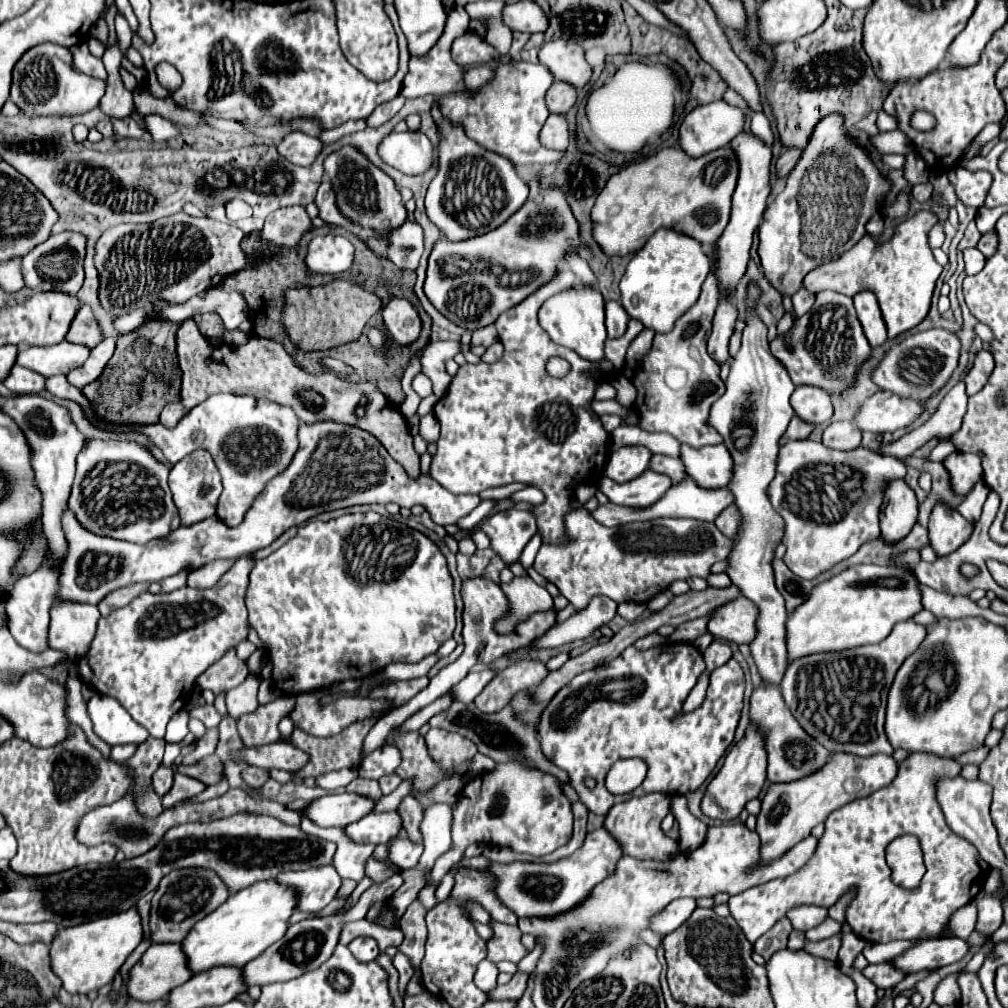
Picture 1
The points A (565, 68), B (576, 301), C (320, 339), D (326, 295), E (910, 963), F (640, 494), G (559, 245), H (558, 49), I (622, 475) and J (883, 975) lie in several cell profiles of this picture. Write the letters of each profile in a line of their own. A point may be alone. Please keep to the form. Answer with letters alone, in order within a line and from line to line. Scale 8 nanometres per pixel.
A H
B
C D
E
F
G
I
J

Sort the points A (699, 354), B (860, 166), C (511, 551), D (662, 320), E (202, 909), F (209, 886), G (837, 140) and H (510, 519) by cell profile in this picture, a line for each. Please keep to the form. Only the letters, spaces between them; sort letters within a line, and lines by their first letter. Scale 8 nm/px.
A
B G
C H
D
E F

